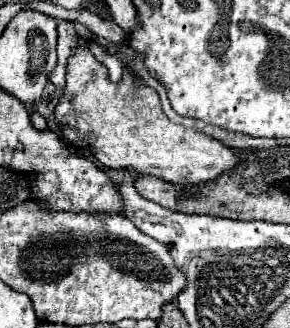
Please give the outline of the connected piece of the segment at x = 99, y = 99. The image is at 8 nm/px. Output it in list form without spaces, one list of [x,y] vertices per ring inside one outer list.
[[[88,44],[76,46],[68,62],[66,92],[54,110],[63,139],[90,152],[102,166],[112,170],[134,170],[164,178],[180,186],[198,186],[240,166],[238,154],[222,142],[198,130],[188,130],[168,120],[158,94],[144,82],[126,74],[118,84],[108,80],[106,68],[90,54]]]

